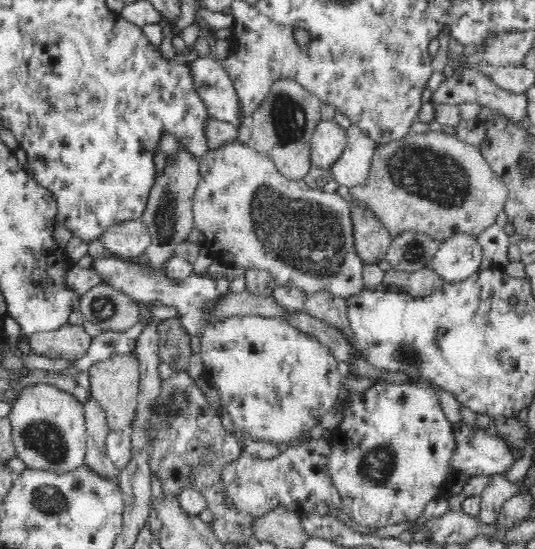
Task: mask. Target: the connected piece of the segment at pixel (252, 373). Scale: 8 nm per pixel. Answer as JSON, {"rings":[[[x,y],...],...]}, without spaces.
{"rings":[[[255,315],[249,316],[236,316],[223,320],[215,320],[205,325],[203,331],[200,333],[201,336],[201,358],[205,364],[205,378],[208,384],[217,391],[219,394],[220,403],[226,408],[229,415],[232,417],[232,421],[245,436],[251,439],[265,439],[266,441],[277,443],[279,441],[285,443],[293,443],[298,436],[304,431],[309,430],[314,425],[319,424],[321,417],[325,413],[329,412],[340,399],[341,376],[338,371],[337,362],[331,356],[331,353],[314,339],[311,335],[297,330],[287,322],[284,322],[278,318],[267,318]]]}

